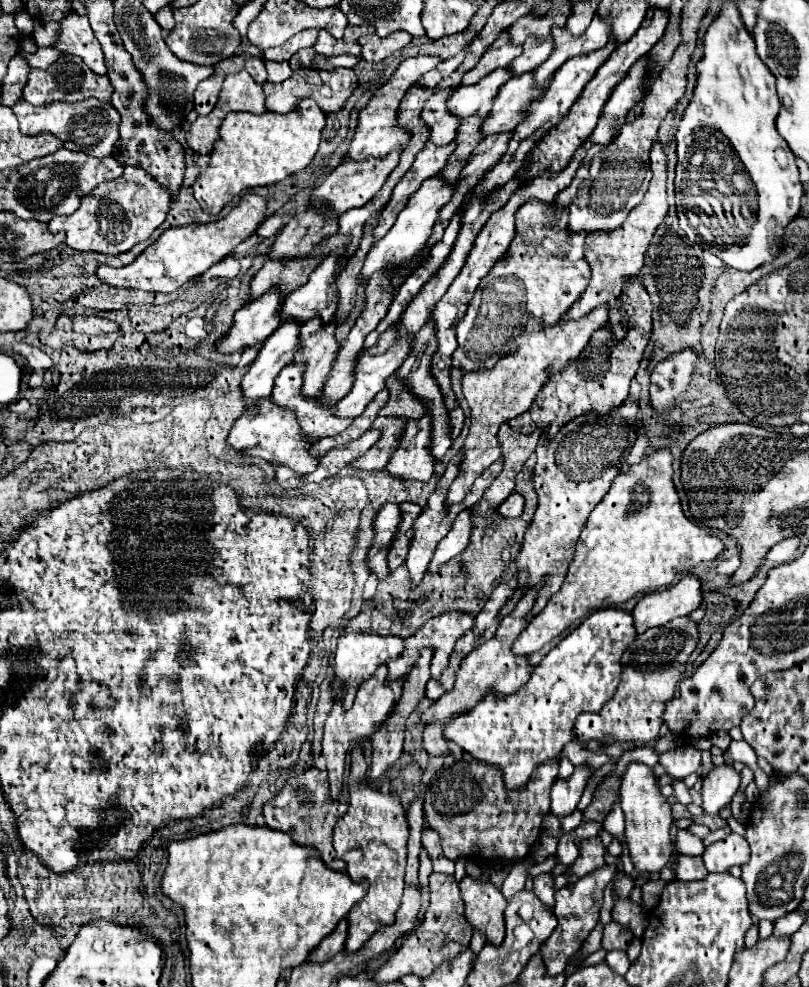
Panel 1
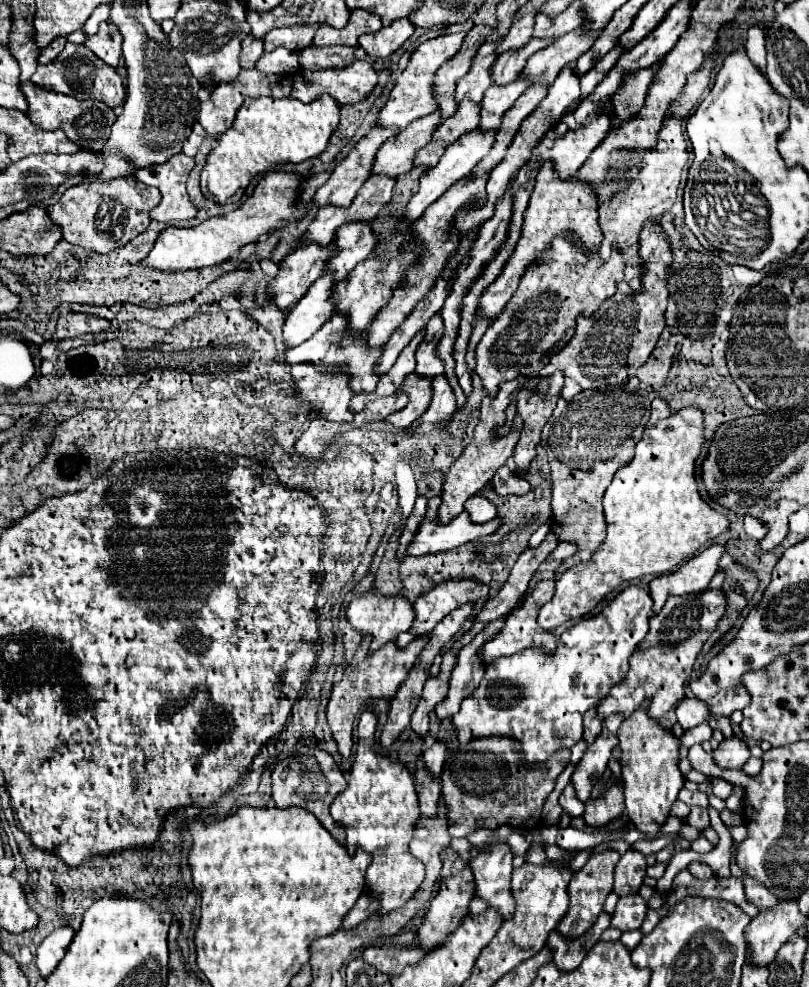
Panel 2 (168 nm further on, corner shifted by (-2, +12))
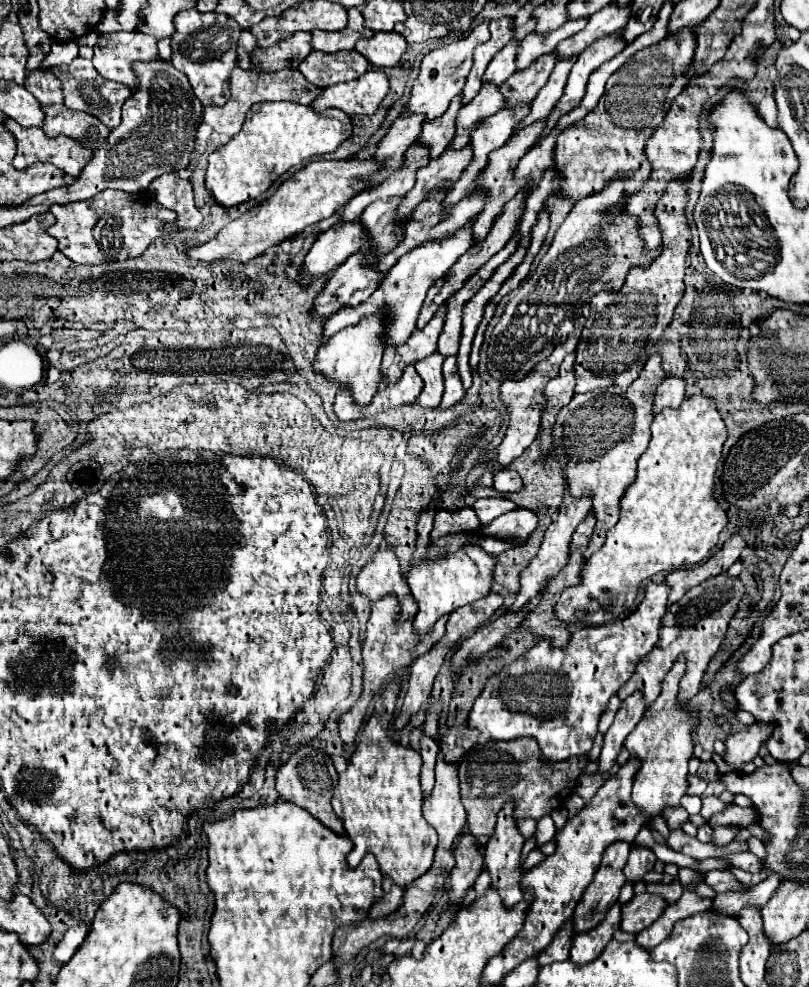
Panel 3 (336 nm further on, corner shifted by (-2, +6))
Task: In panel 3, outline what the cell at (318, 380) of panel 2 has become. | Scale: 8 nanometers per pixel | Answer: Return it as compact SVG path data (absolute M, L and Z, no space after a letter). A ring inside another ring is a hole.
M372 316L372 318L362 318L360 324L348 326L340 334L328 342L328 346L320 348L316 352L316 358L312 362L312 368L316 374L324 376L328 382L336 382L342 388L352 390L354 404L366 406L370 404L372 396L378 390L380 384L380 362L382 362L382 352L384 352L384 342L382 342L382 320Z

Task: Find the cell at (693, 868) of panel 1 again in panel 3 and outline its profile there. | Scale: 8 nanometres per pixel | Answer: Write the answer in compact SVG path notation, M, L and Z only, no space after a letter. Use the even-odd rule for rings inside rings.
M710 870L704 874L704 882L718 894L732 888L742 888L742 884L728 870Z

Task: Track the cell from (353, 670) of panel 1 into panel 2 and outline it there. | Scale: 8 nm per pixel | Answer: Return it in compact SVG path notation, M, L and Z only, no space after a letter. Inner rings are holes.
M372 588L370 592L360 592L346 608L346 616L348 622L360 630L360 634L372 634L372 650L378 650L382 644L396 640L396 636L400 632L410 630L412 622L414 622L414 608L412 602L404 596L384 596L380 594L376 588Z

